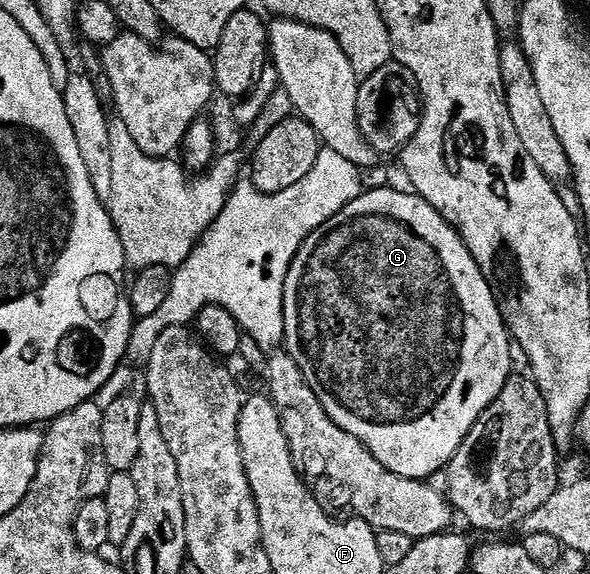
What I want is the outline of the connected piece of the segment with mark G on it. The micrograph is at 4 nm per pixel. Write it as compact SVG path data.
M382 187L379 191L363 190L340 213L333 215L324 225L320 225L302 243L302 248L290 262L290 268L284 281L284 350L290 354L292 361L300 365L300 373L304 373L304 382L316 393L320 405L328 413L344 433L352 433L356 441L360 441L370 450L372 457L384 465L392 473L409 479L429 480L449 464L458 451L458 447L466 439L475 421L496 401L500 389L510 379L510 347L512 336L508 330L507 320L502 319L502 311L498 308L498 299L486 280L487 272L472 257L472 253L464 245L455 227L450 227L428 201L419 195L406 191L393 191L390 187Z

